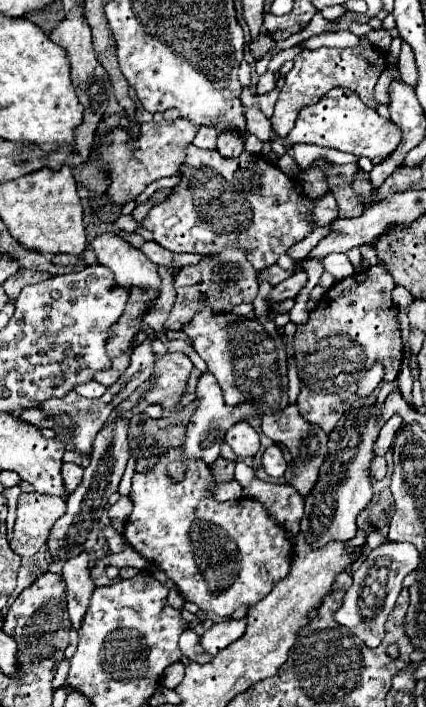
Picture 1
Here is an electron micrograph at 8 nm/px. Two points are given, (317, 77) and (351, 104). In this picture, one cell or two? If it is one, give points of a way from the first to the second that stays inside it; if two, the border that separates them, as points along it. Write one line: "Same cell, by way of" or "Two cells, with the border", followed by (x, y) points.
Two cells, with the border (286, 140), (289, 133), (295, 128), (299, 113), (305, 107), (318, 103), (334, 88), (342, 87), (354, 91), (367, 107), (376, 109)

